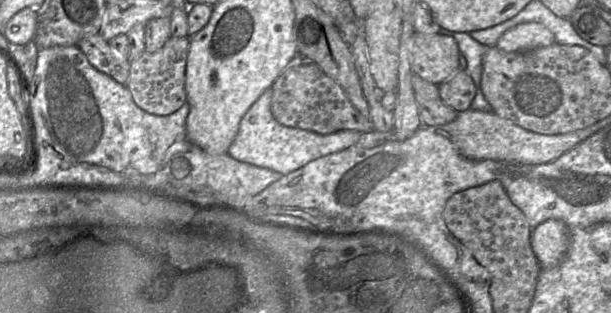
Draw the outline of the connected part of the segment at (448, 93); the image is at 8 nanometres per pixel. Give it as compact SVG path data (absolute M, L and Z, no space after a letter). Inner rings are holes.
M457 70L448 80L439 85L439 94L447 106L461 113L471 107L476 95L476 87L465 70Z

